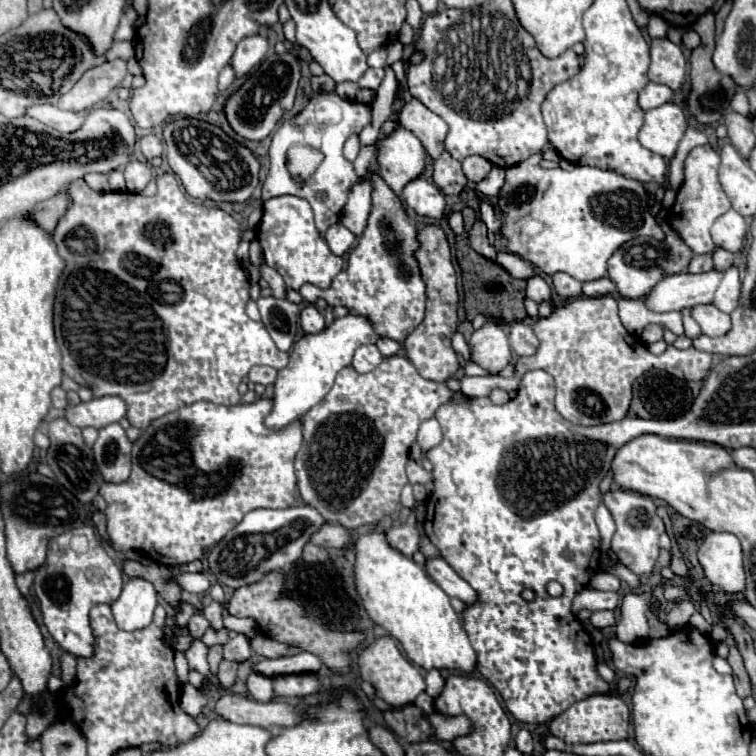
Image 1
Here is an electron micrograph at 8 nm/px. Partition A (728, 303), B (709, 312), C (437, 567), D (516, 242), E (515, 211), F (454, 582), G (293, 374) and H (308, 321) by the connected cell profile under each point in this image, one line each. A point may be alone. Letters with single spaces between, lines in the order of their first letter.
A
B
C F
D E
G
H

